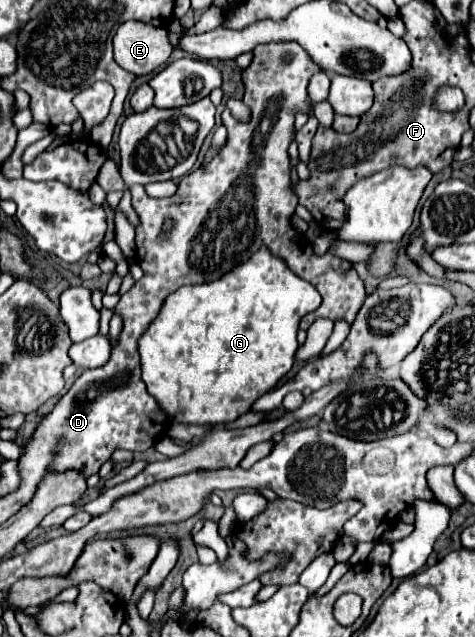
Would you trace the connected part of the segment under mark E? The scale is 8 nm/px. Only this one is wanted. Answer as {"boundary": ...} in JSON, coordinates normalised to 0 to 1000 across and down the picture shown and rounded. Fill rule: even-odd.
{"boundary":[[[265,33],[240,55],[244,99],[282,115],[307,118],[354,96],[362,71],[345,42],[324,42],[299,33]]]}

